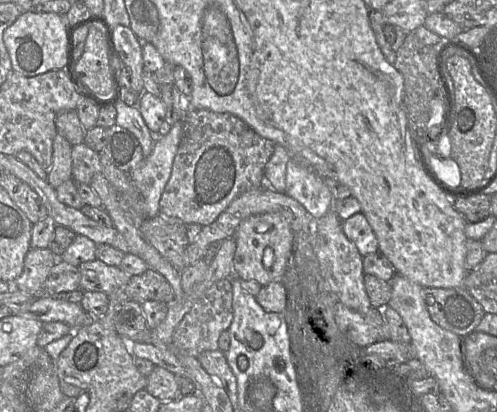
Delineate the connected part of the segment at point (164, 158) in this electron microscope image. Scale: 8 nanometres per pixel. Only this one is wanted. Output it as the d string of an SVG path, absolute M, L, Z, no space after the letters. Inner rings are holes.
M181 121L172 125L170 131L159 141L156 141L151 153L146 156L142 162L129 173L130 178L140 190L144 201L144 218L152 218L159 214L159 202L164 188L170 178L173 161L182 137Z

